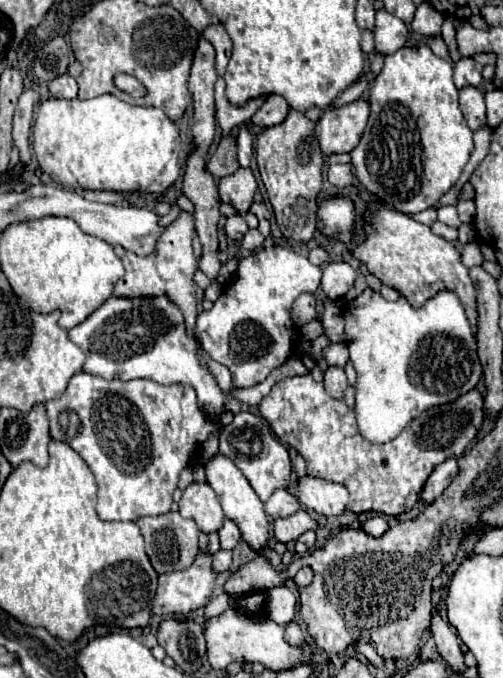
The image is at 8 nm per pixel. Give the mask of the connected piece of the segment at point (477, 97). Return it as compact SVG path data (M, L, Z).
M464 86L460 90L460 110L472 130L478 130L486 124L486 108L484 94L474 86Z

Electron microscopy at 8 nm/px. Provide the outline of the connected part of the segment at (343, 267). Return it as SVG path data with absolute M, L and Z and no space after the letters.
M330 262L324 266L322 290L330 300L342 298L354 284L356 270L348 262Z

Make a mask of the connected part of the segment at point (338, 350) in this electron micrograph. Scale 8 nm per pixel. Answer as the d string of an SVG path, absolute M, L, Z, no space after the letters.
M328 344L324 358L328 362L328 366L340 366L344 368L348 362L348 348L346 344Z

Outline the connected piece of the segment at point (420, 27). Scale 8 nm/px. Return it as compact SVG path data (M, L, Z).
M422 2L418 8L416 8L416 16L414 16L414 20L412 20L412 30L416 32L416 34L422 34L422 36L434 36L434 34L440 34L440 26L442 26L442 20L438 20L438 12L430 6L430 4L426 4L426 2Z

